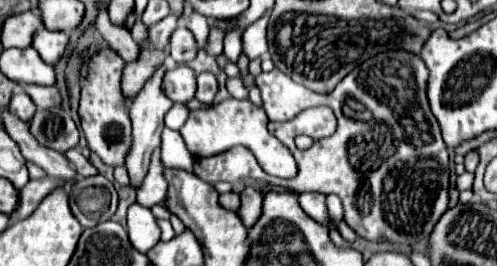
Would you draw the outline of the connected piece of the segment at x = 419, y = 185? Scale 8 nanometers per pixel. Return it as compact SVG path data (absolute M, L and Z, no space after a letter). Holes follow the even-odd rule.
M385 51L385 53L379 53L379 55L363 61L327 95L317 95L317 93L297 85L279 69L261 73L259 77L255 77L255 85L261 91L263 109L269 115L269 121L287 121L285 125L269 123L269 131L279 141L283 141L289 149L295 147L293 139L299 133L305 133L305 135L317 139L309 149L304 151L296 148L297 152L293 153L297 159L297 165L299 165L297 177L295 179L279 179L279 177L267 175L259 167L251 149L245 149L241 145L237 149L229 149L225 153L219 153L219 155L213 155L207 159L195 159L193 171L197 173L197 177L201 177L203 181L207 181L211 185L215 185L219 181L229 181L231 185L237 185L241 179L257 179L257 181L265 181L269 185L289 189L295 193L303 193L303 191L317 191L323 195L335 193L343 203L345 223L359 237L363 237L367 241L375 241L375 243L391 241L397 245L415 245L417 241L427 239L431 235L435 223L447 211L447 201L449 201L449 195L447 195L449 155L447 155L447 147L441 139L439 123L429 109L427 77L429 77L429 71L427 71L421 55L413 55L407 51ZM375 123L387 125L387 135L385 137L377 135L377 139L369 141L369 137L373 135L371 129L375 127Z

